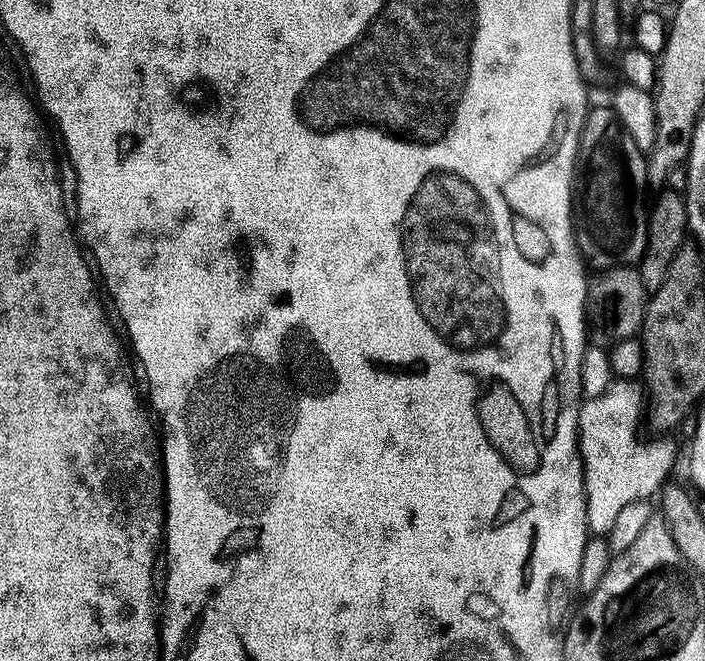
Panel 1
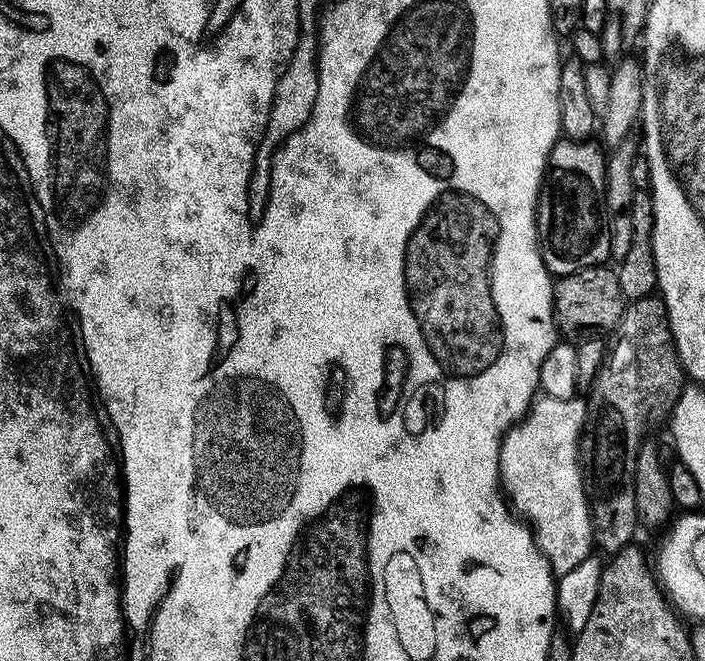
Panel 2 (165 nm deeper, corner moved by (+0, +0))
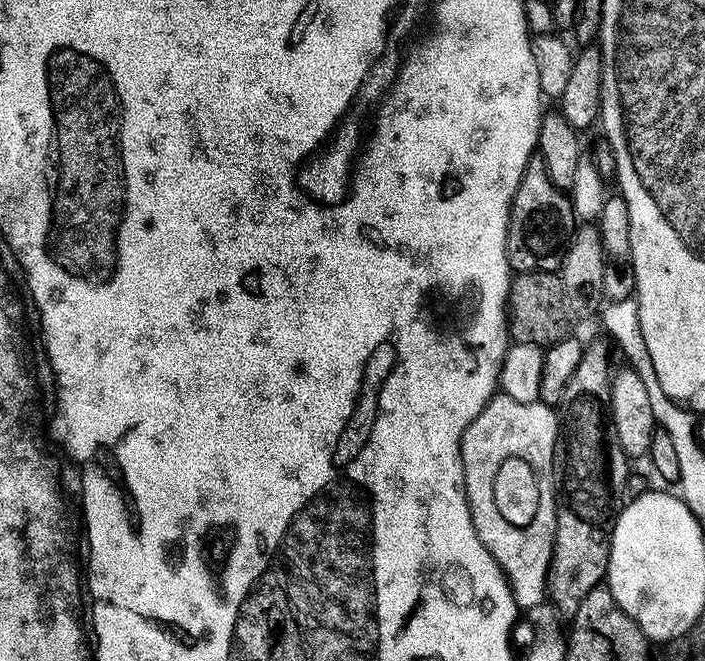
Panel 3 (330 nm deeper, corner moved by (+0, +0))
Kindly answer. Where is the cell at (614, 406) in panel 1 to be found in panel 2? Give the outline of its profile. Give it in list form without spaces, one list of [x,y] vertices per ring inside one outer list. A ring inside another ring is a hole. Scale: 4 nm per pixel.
[[[541,395],[528,409],[528,415],[519,424],[509,428],[504,436],[508,474],[506,474],[504,481],[501,482],[503,495],[507,497],[511,507],[521,517],[530,521],[530,527],[536,537],[536,542],[544,551],[544,556],[551,564],[553,573],[556,574],[574,570],[574,566],[578,566],[583,562],[594,548],[592,510],[586,503],[586,476],[585,473],[580,473],[580,464],[582,468],[580,431],[583,428],[584,404],[580,401],[580,398],[563,400],[562,398],[550,398]],[[530,446],[532,446],[532,450],[538,450],[538,446],[544,446],[542,448],[544,450],[544,480],[534,478],[536,472],[534,472],[534,468],[530,468],[532,462],[526,460],[526,450],[530,450]]]

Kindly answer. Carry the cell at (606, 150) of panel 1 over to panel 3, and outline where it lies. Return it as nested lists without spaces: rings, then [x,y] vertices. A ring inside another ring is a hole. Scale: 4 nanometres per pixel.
[[[533,154],[526,162],[518,190],[512,199],[512,209],[508,212],[508,237],[504,254],[513,273],[555,273],[577,227],[578,216],[573,212],[571,199],[548,177],[544,159]]]

